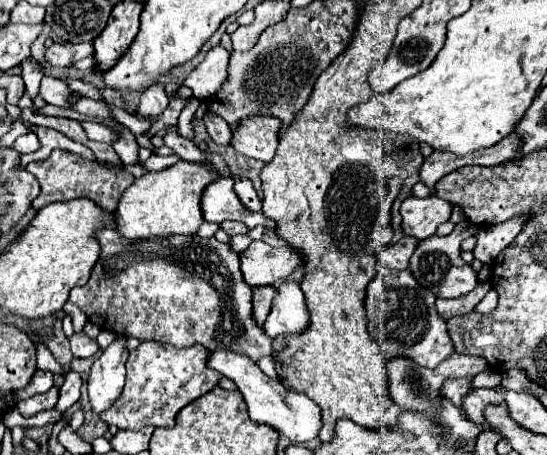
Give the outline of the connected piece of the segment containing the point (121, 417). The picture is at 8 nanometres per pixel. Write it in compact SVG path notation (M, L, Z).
M141 342L135 352L129 352L127 382L123 394L111 406L111 410L101 414L101 420L131 430L139 430L143 426L173 426L175 416L181 408L219 386L223 374L211 370L207 366L207 360L209 350L201 344L189 348L175 348L171 344Z

